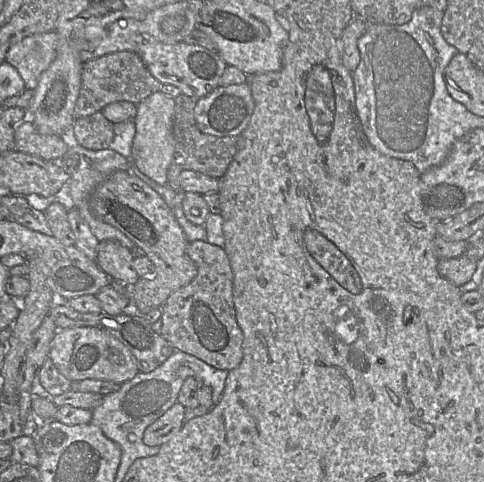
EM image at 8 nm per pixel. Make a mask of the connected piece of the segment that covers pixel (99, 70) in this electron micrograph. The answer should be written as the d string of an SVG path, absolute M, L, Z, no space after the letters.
M119 51L91 59L82 67L81 88L74 108L74 117L84 118L117 101L129 101L137 105L151 94L160 91L161 86L161 82L152 76L137 52Z

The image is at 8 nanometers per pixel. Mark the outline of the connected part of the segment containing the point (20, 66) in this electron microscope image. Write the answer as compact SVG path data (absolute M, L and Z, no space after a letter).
M56 31L27 36L10 47L5 62L17 69L25 88L35 90L41 74L57 54L59 35Z

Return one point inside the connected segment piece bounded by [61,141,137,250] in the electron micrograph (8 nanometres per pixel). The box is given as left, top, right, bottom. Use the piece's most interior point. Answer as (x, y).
(87, 168)

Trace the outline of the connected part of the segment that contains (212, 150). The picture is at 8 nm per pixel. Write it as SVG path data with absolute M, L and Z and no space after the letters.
M181 93L175 99L175 115L173 134L175 152L167 177L168 183L174 190L180 191L178 177L184 170L194 170L213 178L220 179L242 145L241 134L235 136L218 137L203 133L196 125L194 109L197 99Z

